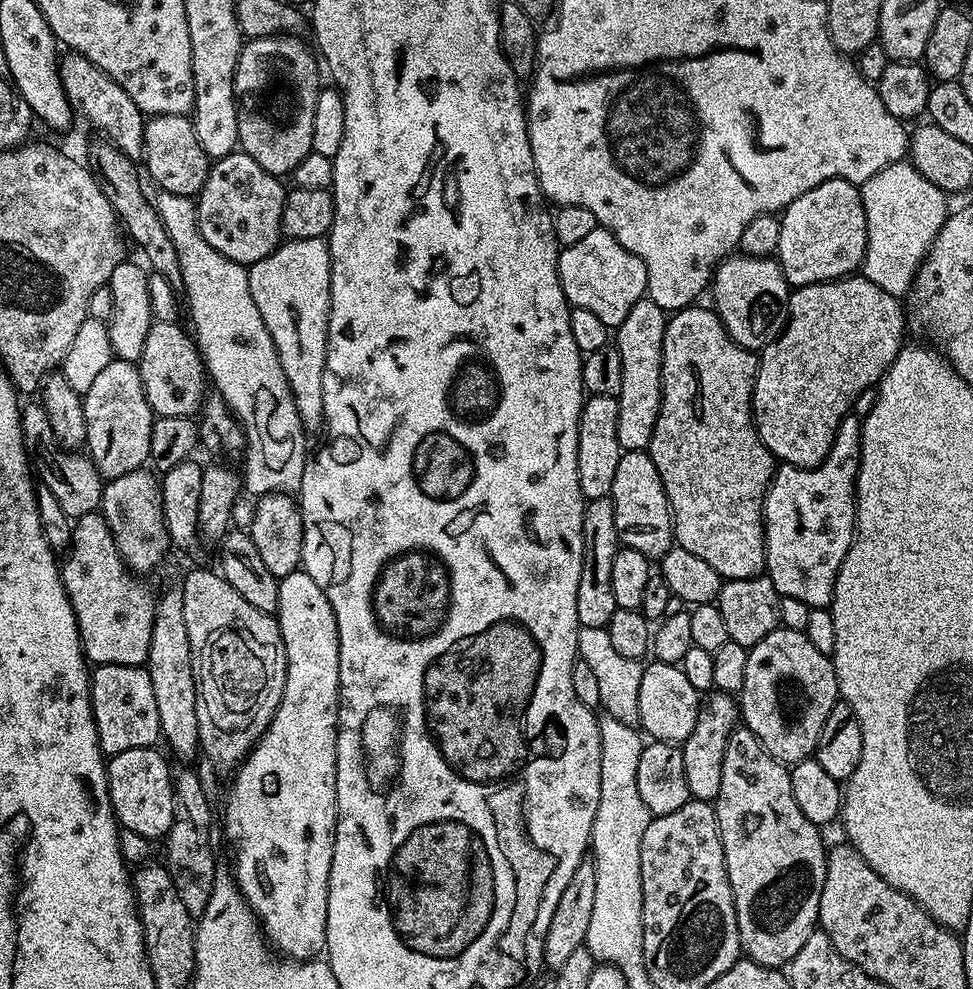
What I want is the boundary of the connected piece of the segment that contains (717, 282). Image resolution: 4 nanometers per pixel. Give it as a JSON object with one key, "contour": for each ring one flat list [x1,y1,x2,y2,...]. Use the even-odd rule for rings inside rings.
{"contour":[[743,254,737,257,737,260,724,258,716,264,710,281,711,303,734,342,738,342,743,348,759,350,769,339,768,327,771,326,772,319,781,315,790,285,775,259]]}

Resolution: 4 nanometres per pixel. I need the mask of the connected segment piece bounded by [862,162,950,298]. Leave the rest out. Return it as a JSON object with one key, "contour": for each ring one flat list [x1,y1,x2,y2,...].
{"contour":[[898,162,898,214,900,216,866,216,866,230,868,241,864,247,864,263,862,275,870,282,882,286,892,296,903,297,910,288,910,273,914,265,923,257,923,254,932,239,936,237,936,231,943,226,949,215,950,207,944,201,946,192,936,184,931,184,926,178,918,174,918,170,912,168,911,163]]}

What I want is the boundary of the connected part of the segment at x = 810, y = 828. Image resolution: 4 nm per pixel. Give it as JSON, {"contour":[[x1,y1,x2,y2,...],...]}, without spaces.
{"contour":[[737,726,728,733,728,745,724,748,724,757,722,758,722,786,714,801,714,807,716,810,716,821,720,827,720,837,722,838,726,874,732,887,732,897,736,907,736,925,738,926,740,947,743,955,747,959,758,962,767,968,783,969,792,963,794,954,798,954,798,950,802,950,802,946,806,946,806,938,810,938,810,934,817,931,818,928,820,919,818,906,822,898,822,882,826,882,826,866,828,865,826,843,824,844,823,838,820,837,821,829,814,822,810,822,810,818,806,818,806,814,802,814,802,810,798,810,798,802,794,802,794,790,790,786,789,769,781,764,780,761,775,760,760,745,756,735,749,728,743,726]]}

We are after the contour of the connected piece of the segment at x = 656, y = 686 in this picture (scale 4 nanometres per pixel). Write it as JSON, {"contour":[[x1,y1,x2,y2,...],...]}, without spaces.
{"contour":[[645,663,638,689,638,724,649,732,652,740,666,740,669,744,680,744,694,730,694,722,700,713,701,693,690,686,686,674,679,664]]}

